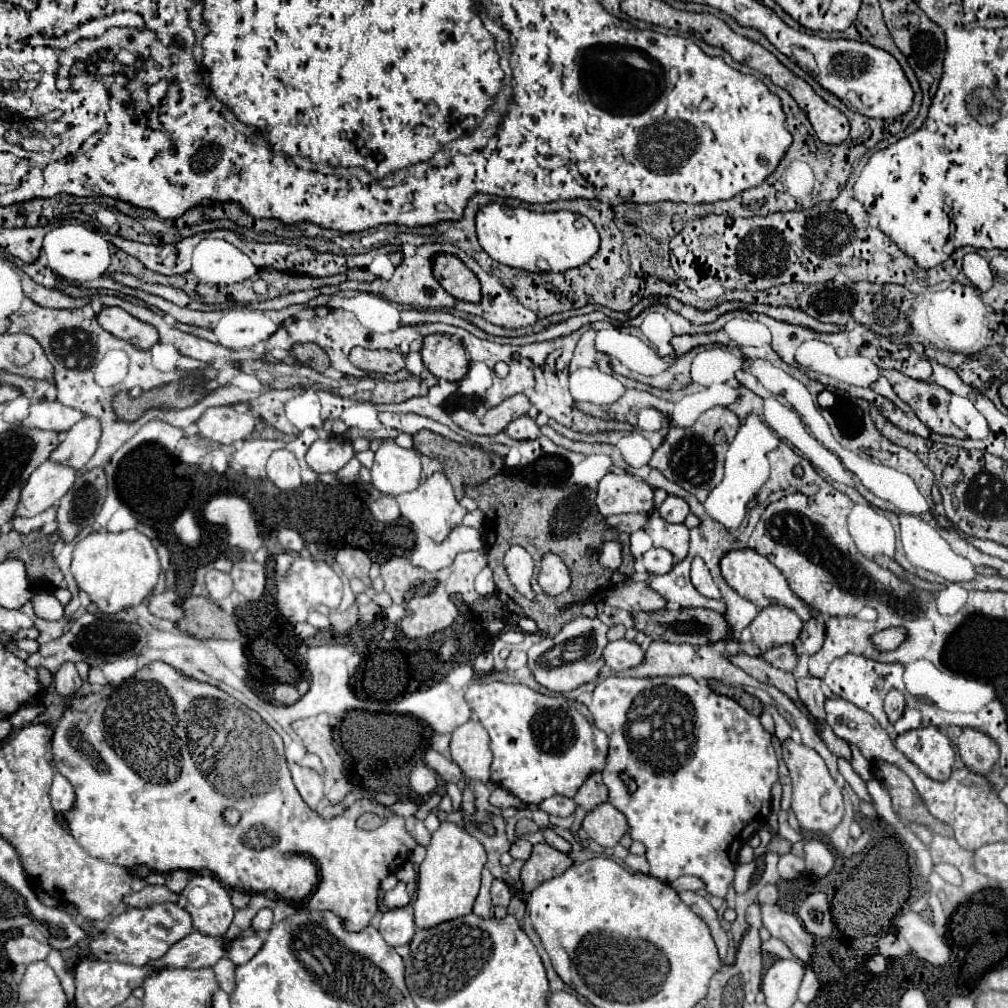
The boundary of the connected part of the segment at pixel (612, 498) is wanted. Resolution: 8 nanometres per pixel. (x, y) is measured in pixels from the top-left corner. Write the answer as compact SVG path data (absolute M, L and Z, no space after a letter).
M608 473L598 483L596 505L604 517L618 513L650 513L654 509L654 489L630 473Z

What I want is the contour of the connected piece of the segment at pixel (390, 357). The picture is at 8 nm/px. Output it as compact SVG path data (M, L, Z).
M356 347L350 361L368 373L398 373L406 367L406 359L398 351L370 351Z

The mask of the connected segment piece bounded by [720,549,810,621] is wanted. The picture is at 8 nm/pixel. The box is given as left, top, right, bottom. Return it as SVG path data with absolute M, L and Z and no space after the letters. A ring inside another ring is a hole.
M732 549L728 551L722 559L720 559L720 569L722 569L722 577L726 579L726 583L740 593L742 597L750 599L752 603L756 603L760 609L768 607L768 605L784 605L790 607L792 611L796 611L800 615L802 621L810 619L808 609L804 607L804 603L790 591L784 575L760 553L756 553L754 549Z

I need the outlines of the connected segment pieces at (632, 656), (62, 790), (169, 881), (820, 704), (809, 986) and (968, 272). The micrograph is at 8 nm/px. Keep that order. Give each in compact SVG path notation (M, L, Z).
M628 639L612 641L604 649L604 661L614 671L624 671L624 669L638 667L640 663L644 663L644 659L646 659L646 651L638 643L628 641Z
M56 773L54 779L52 779L50 801L52 801L52 807L54 807L56 813L64 813L64 811L70 811L72 809L72 803L74 803L72 785L60 773Z
M172 871L166 875L166 887L174 893L182 893L184 887L190 881L190 873L188 871Z
M804 677L798 679L798 697L812 715L814 723L822 725L826 721L826 711L824 711L824 701L826 695L822 691L822 681L816 677Z
M804 961L804 979L800 985L800 1001L810 1003L816 997L816 991L818 991L818 979L812 971L812 963Z
M968 253L964 257L964 275L980 291L988 291L992 287L992 283L994 283L994 275L990 271L990 263L984 257L980 257L978 253Z

